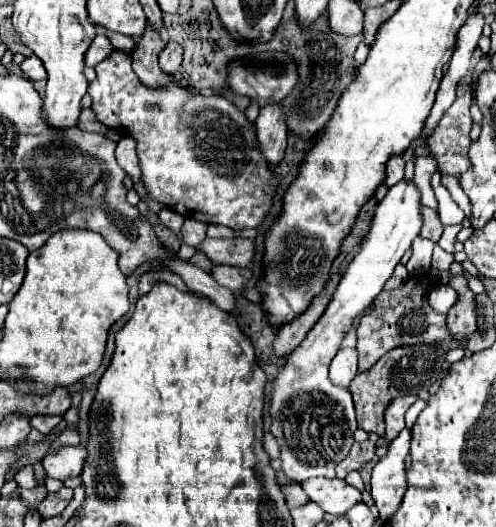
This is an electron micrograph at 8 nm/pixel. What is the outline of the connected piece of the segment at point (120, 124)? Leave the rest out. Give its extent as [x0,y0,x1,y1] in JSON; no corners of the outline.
[89,50,277,230]

